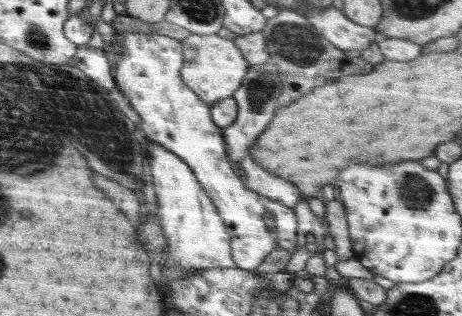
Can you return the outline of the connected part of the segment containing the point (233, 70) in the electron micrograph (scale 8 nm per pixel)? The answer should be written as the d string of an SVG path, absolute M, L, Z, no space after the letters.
M191 33L187 38L179 40L179 43L183 47L183 66L179 70L181 79L204 103L211 105L232 97L241 87L249 64L233 40L225 39L217 33L208 35Z

